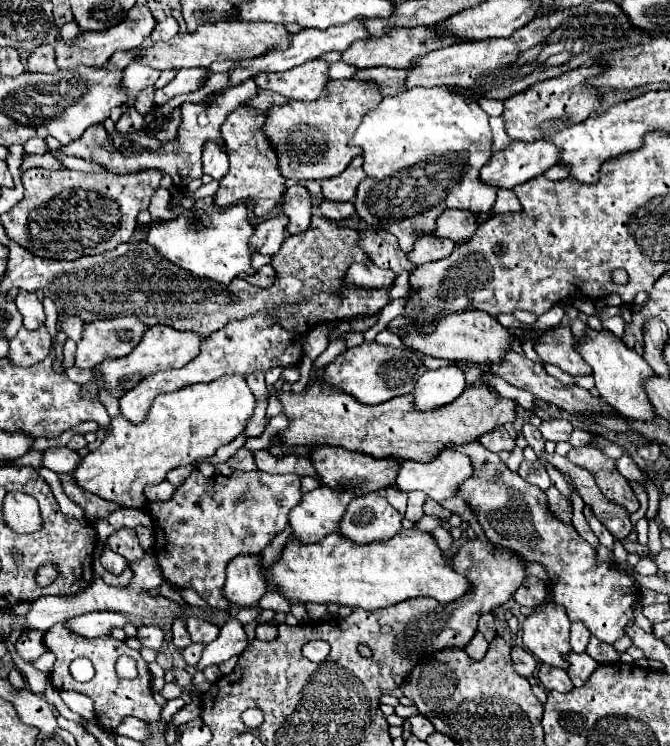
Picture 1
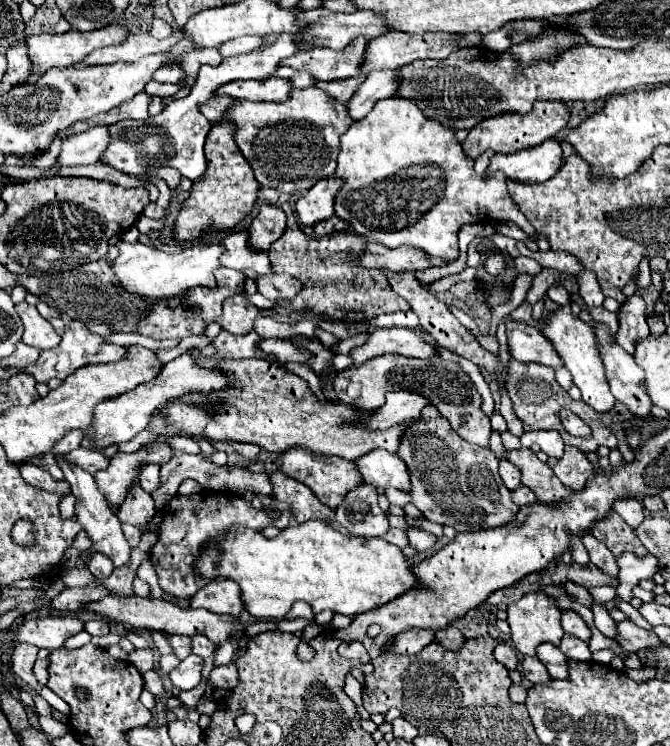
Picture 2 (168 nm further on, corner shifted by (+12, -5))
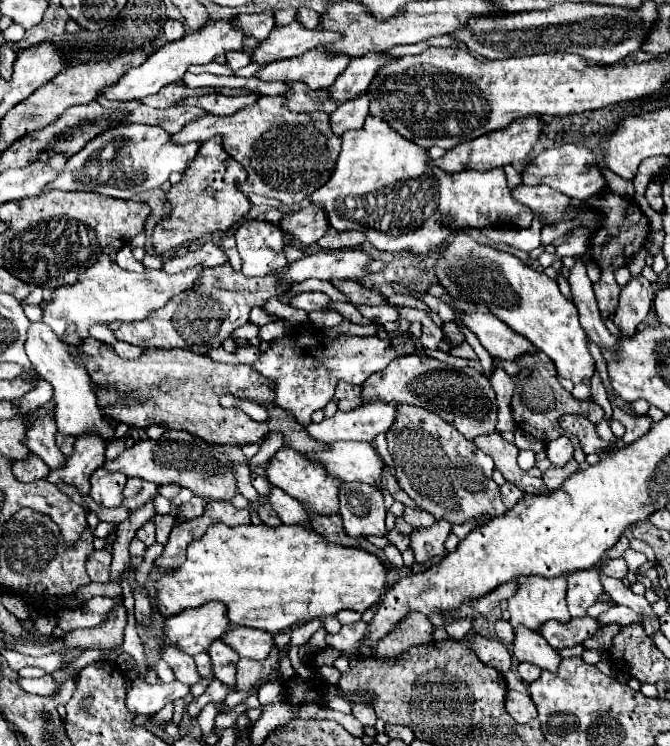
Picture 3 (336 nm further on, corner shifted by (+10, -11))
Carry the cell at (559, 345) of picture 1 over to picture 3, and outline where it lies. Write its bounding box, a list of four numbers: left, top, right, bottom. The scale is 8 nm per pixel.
[458,311,538,361]

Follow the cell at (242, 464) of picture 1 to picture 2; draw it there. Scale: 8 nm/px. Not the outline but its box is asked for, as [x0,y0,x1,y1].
[152,451,272,509]

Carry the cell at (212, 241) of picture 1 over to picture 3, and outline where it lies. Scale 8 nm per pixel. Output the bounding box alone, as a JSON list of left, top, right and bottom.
[44,255,202,339]

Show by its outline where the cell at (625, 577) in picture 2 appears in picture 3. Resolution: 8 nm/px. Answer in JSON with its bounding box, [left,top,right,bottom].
[604,557,628,579]

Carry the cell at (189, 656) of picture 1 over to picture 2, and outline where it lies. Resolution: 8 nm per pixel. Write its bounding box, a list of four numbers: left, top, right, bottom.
[160,653,180,675]

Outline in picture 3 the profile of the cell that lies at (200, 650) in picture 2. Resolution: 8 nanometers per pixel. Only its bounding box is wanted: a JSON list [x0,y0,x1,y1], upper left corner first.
[208,639,238,685]

